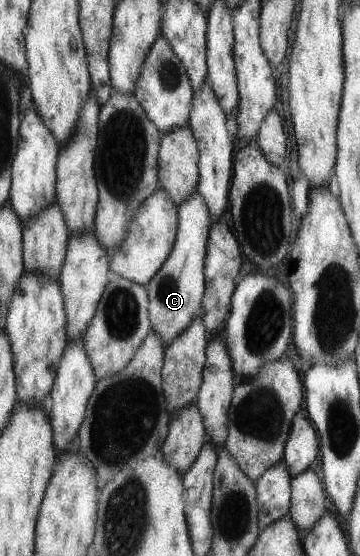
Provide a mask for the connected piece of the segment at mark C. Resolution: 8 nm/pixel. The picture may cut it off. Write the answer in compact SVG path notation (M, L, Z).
M198 189L180 202L180 206L177 206L177 216L174 246L164 264L156 270L145 286L148 297L148 320L151 329L160 336L164 346L168 346L176 336L180 336L180 332L188 328L196 316L201 316L201 298L204 292L203 266L211 223L208 208L202 196L198 194Z

